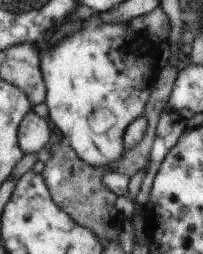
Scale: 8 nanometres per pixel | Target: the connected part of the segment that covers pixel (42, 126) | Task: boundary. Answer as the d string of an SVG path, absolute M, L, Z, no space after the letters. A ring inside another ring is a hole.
M32 110L24 119L20 129L20 143L26 154L39 153L52 141L52 124Z

